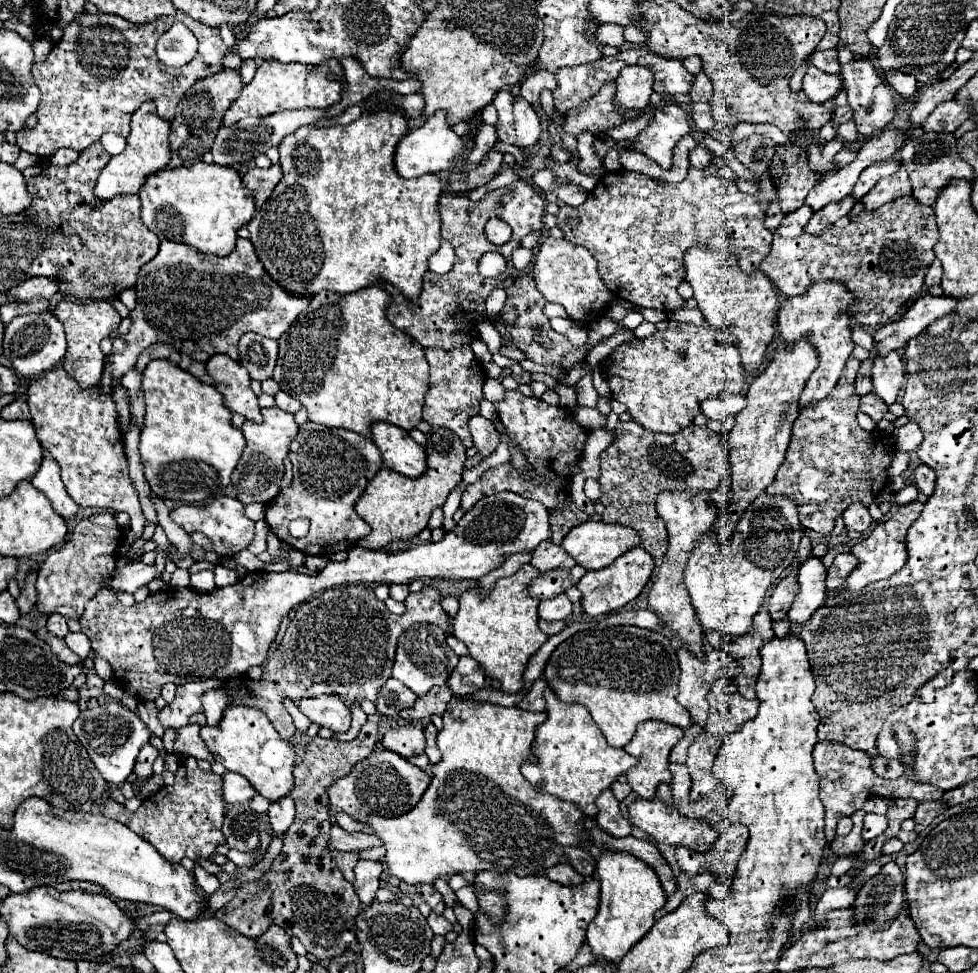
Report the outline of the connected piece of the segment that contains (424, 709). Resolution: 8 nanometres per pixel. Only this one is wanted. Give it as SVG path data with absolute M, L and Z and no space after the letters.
M446 684L440 686L440 688L434 686L426 696L418 698L412 708L402 710L400 718L420 720L420 718L426 718L426 716L432 716L432 714L442 714L446 710L446 704L450 702L450 698L452 698L452 692Z

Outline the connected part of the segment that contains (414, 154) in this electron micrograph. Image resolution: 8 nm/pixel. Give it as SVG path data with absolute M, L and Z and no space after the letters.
M436 110L420 128L408 132L396 148L396 170L404 178L418 178L428 172L442 172L452 170L458 166L468 152L468 142L458 136L452 126L446 122L444 110Z

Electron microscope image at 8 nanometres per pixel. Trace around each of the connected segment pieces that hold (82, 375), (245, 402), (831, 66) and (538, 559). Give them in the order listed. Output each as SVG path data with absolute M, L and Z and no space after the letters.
M62 300L62 302L58 302L54 316L64 324L66 340L68 340L68 350L66 350L66 356L62 362L64 370L70 376L74 376L82 388L96 386L100 382L100 374L104 370L104 354L100 350L100 342L104 338L108 338L114 330L118 330L122 316L108 300L84 300L84 302Z
M216 354L206 362L206 370L214 378L216 390L224 396L224 404L232 412L238 412L256 424L264 420L258 406L258 396L250 388L250 374L244 366L240 366L240 362L224 354Z
M826 50L826 52L814 52L810 62L824 70L824 72L830 72L830 74L838 74L840 72L840 64L838 64L838 54L836 50Z
M544 540L532 552L530 564L542 572L542 570L556 570L556 568L572 568L576 562L572 562L572 558L568 558L568 554L564 554L562 546L556 546L550 540Z

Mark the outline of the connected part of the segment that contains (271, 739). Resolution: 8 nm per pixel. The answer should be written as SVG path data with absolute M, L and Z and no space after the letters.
M228 706L220 724L204 726L200 732L208 750L214 754L216 762L220 762L226 770L242 774L252 782L252 786L268 800L280 800L288 796L294 786L292 768L296 766L294 746L280 738L276 728L268 722L268 716L262 710L250 706Z

